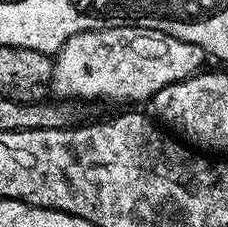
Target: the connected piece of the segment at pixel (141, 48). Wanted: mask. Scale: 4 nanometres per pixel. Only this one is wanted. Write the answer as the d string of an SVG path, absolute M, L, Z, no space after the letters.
M95 28L74 34L55 53L51 95L68 102L113 100L128 106L131 100L147 102L158 90L196 75L205 67L206 53L162 30L149 28Z

